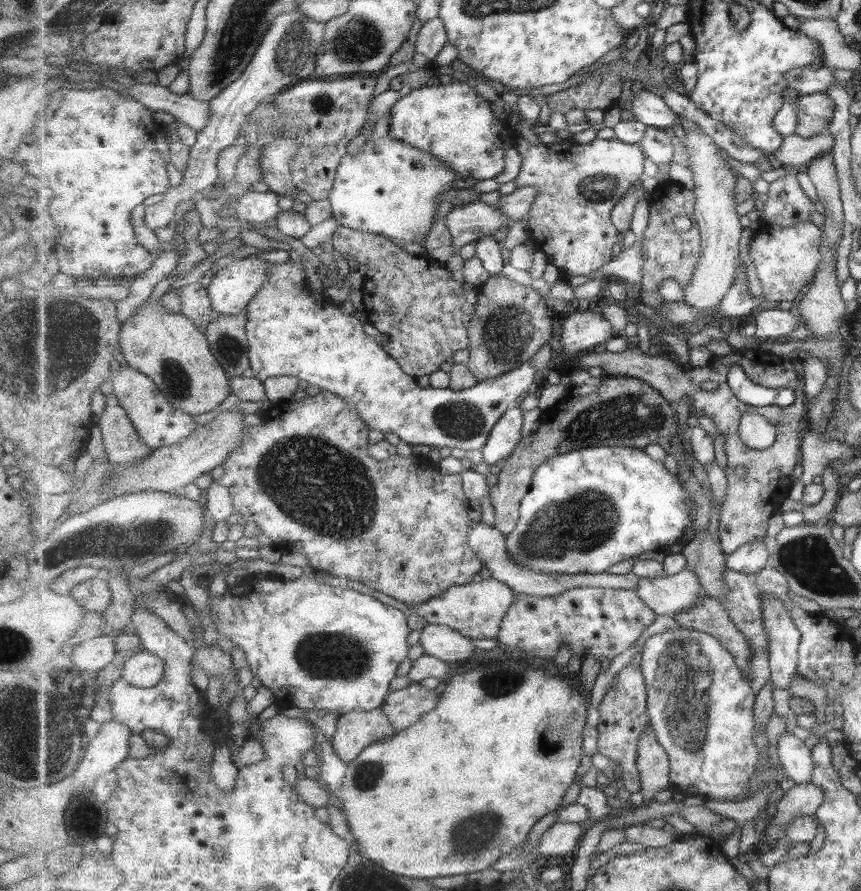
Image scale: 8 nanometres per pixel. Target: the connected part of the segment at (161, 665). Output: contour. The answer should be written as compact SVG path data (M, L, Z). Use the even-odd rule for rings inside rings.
M143 650L126 660L122 679L133 688L151 689L164 679L165 667L165 661L158 655Z

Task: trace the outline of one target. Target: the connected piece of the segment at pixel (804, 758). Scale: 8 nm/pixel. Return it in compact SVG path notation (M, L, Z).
M789 732L782 734L777 748L787 778L790 778L796 785L812 782L816 767L813 749Z

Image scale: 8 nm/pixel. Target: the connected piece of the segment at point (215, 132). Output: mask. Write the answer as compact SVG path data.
M301 2L294 9L280 14L273 20L266 35L260 42L260 47L245 72L233 84L230 84L221 94L210 102L212 117L207 129L197 134L196 144L191 149L191 160L187 164L187 172L177 186L171 186L169 192L163 194L160 202L146 208L145 220L147 226L156 230L167 229L177 216L177 208L181 202L188 204L195 194L205 188L218 184L220 170L218 168L221 152L233 146L241 136L241 129L248 124L248 118L267 96L276 96L296 84L314 78L318 63L318 52L325 40L326 23L305 16L301 10Z

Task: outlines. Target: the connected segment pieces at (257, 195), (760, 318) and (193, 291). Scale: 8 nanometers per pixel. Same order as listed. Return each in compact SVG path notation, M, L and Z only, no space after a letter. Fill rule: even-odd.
M249 192L237 200L237 218L245 226L250 223L264 223L277 218L282 212L279 197L275 192Z
M767 309L755 317L759 328L757 336L762 338L789 336L800 325L800 318L788 310Z
M194 283L179 289L183 301L182 313L206 333L215 314L208 289Z

